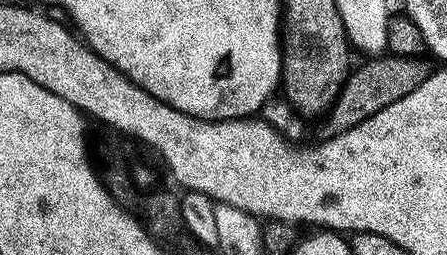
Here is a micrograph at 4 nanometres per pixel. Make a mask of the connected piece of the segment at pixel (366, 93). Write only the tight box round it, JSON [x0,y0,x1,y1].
[320,55,431,138]

